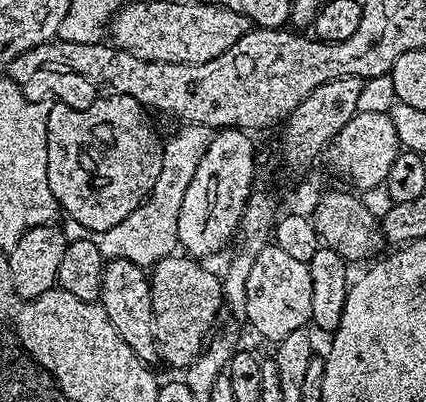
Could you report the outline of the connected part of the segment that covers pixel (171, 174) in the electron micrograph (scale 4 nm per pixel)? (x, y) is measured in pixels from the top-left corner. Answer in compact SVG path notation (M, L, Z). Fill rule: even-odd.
M186 123L170 140L162 143L162 164L160 177L156 177L156 185L152 185L150 195L135 211L128 213L120 225L112 225L112 229L97 232L96 242L103 260L123 259L143 269L153 268L155 263L164 257L175 254L179 246L178 222L180 221L180 205L184 205L184 192L196 173L196 165L200 165L200 157L214 140L215 132L199 123Z

